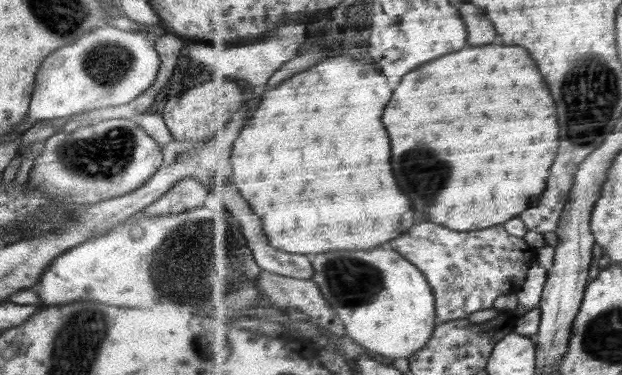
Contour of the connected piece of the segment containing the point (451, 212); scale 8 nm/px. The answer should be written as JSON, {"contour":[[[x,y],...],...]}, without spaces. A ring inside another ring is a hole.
{"contour":[[[490,44],[490,50],[464,48],[458,54],[448,54],[420,70],[414,70],[396,90],[396,98],[392,100],[392,106],[388,106],[384,120],[392,132],[394,142],[398,144],[396,176],[404,184],[404,190],[408,190],[412,198],[416,198],[416,206],[420,206],[424,214],[430,214],[434,222],[440,222],[444,226],[448,222],[450,228],[458,231],[484,230],[498,224],[505,225],[504,222],[507,223],[524,210],[532,208],[532,202],[548,188],[550,168],[560,150],[560,122],[556,98],[552,96],[550,86],[546,84],[538,68],[538,62],[524,46]],[[458,126],[460,132],[450,132]],[[454,134],[458,134],[460,138],[458,144],[454,142]],[[452,198],[470,198],[470,204],[462,200],[458,204],[452,204]]]}

